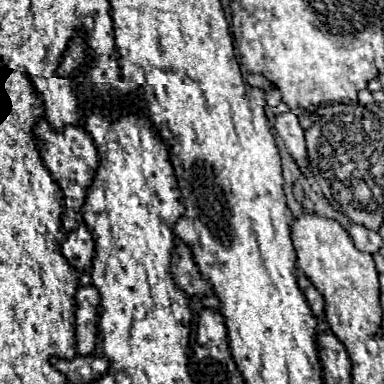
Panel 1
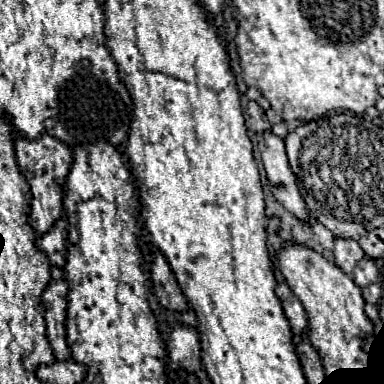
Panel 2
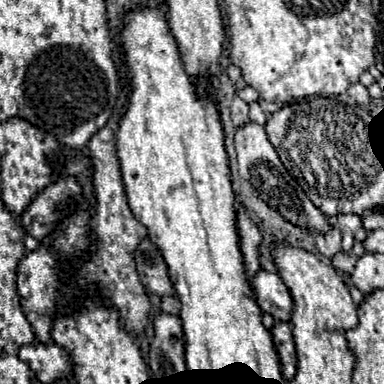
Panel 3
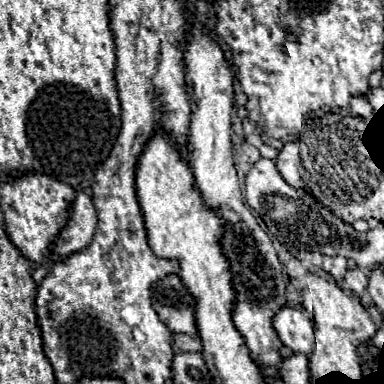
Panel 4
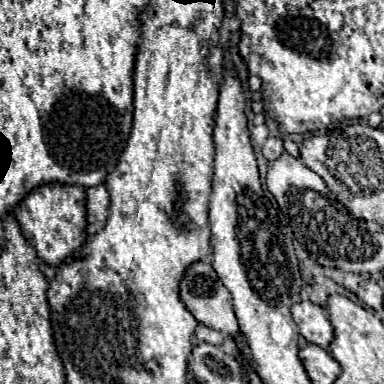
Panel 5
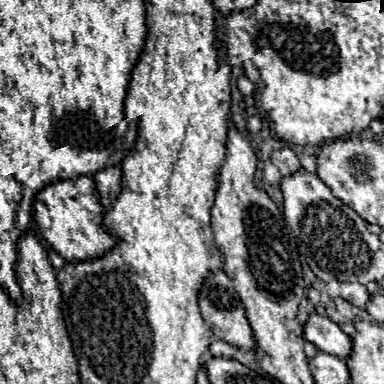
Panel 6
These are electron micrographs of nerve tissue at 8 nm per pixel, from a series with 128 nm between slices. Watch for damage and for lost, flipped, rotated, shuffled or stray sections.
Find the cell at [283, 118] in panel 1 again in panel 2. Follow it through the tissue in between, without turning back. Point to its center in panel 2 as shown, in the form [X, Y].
[282, 184]

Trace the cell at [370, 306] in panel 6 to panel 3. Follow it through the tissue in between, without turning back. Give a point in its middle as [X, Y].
[344, 262]

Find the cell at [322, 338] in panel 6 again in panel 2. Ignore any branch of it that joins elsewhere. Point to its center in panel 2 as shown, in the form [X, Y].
[295, 312]

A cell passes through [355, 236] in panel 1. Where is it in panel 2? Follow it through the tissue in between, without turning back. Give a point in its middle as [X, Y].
[347, 253]

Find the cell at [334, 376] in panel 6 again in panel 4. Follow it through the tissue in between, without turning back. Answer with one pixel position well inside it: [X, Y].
[295, 372]

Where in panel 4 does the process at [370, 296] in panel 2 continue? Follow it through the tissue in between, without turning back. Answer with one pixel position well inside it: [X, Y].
[381, 289]

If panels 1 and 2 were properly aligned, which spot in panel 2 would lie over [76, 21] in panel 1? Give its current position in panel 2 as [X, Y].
[75, 26]

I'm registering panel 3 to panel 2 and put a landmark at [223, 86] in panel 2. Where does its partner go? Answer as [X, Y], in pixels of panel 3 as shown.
[202, 64]

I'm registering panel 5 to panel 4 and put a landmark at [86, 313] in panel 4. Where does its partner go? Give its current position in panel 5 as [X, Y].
[93, 310]

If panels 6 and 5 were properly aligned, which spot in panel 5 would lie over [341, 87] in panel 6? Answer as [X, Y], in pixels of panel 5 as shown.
[336, 81]

